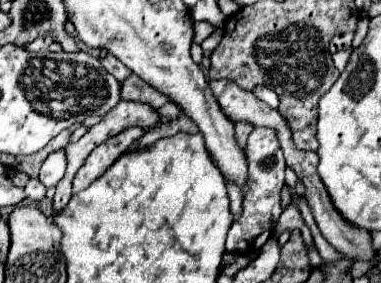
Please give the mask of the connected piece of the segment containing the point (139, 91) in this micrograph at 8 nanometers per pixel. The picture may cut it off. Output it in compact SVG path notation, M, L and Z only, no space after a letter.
M132 74L128 80L122 82L122 98L124 100L144 100L148 104L154 104L156 108L166 104L166 96L160 94L156 88L152 88L148 82L144 82L136 74Z

